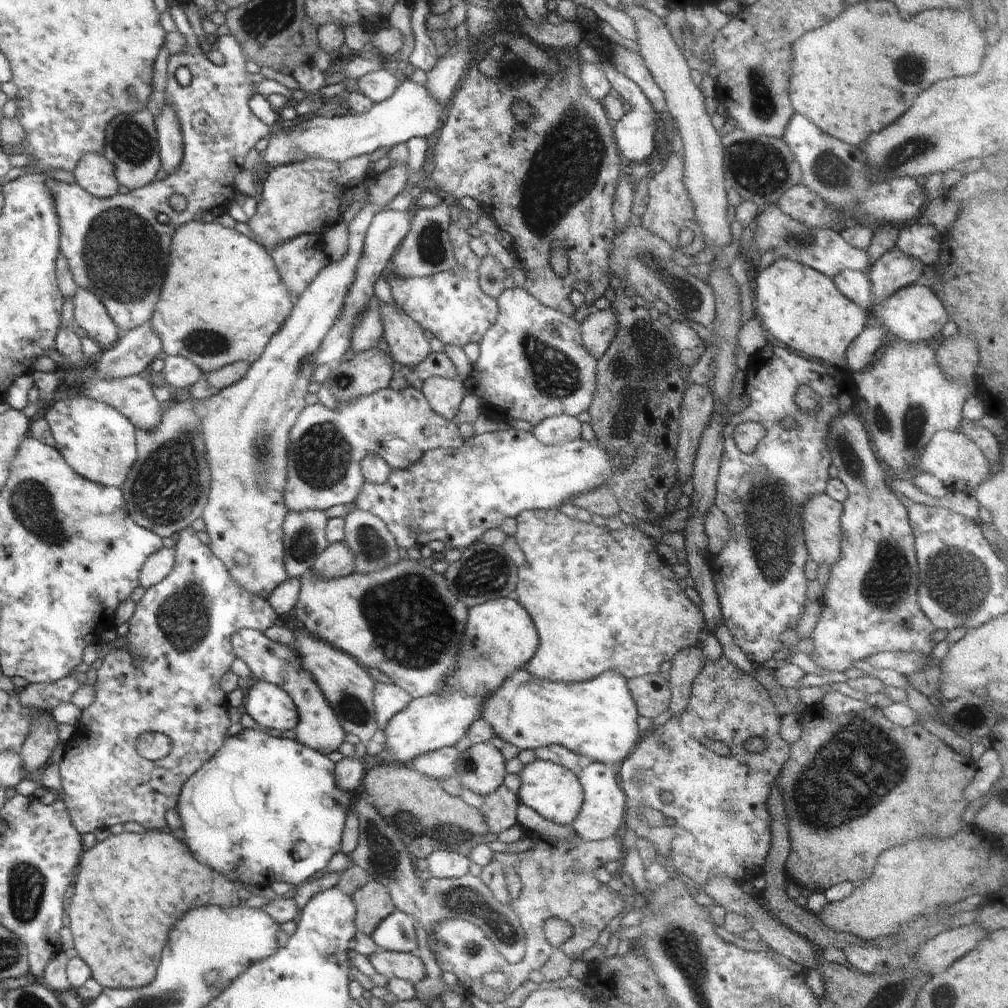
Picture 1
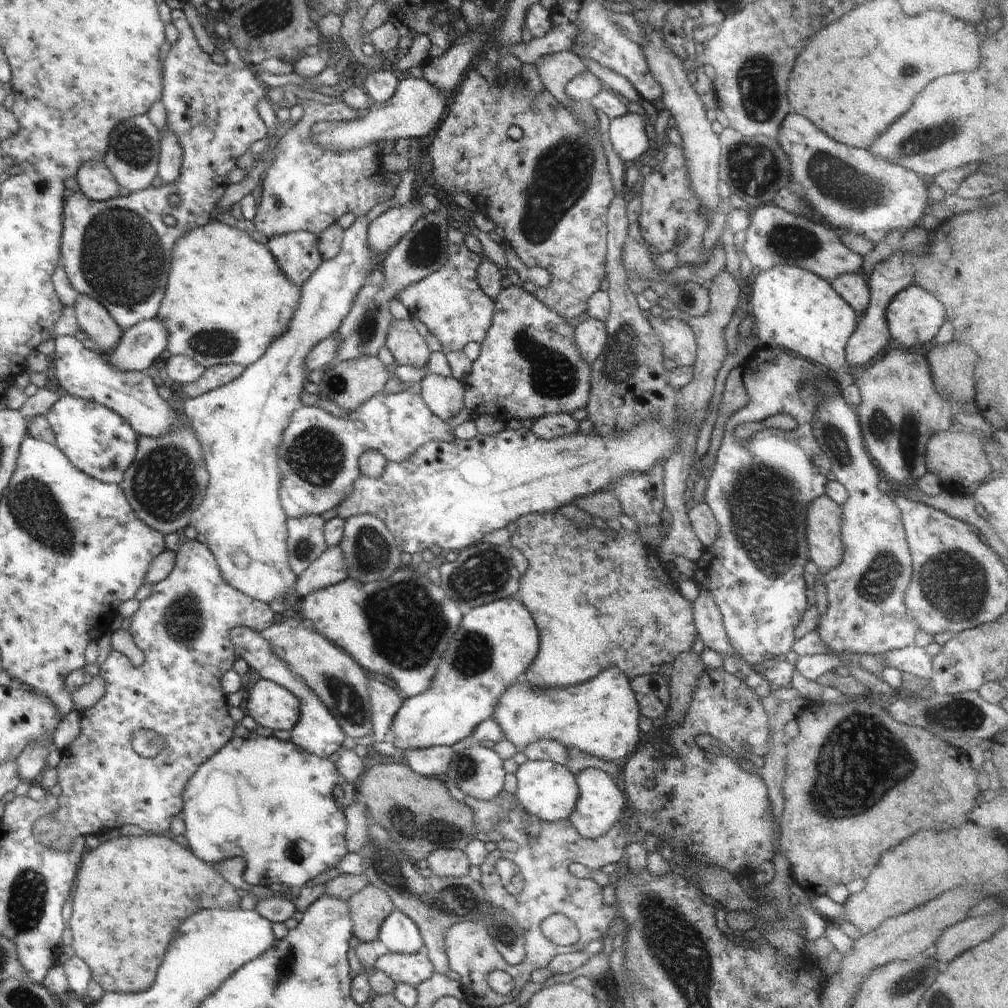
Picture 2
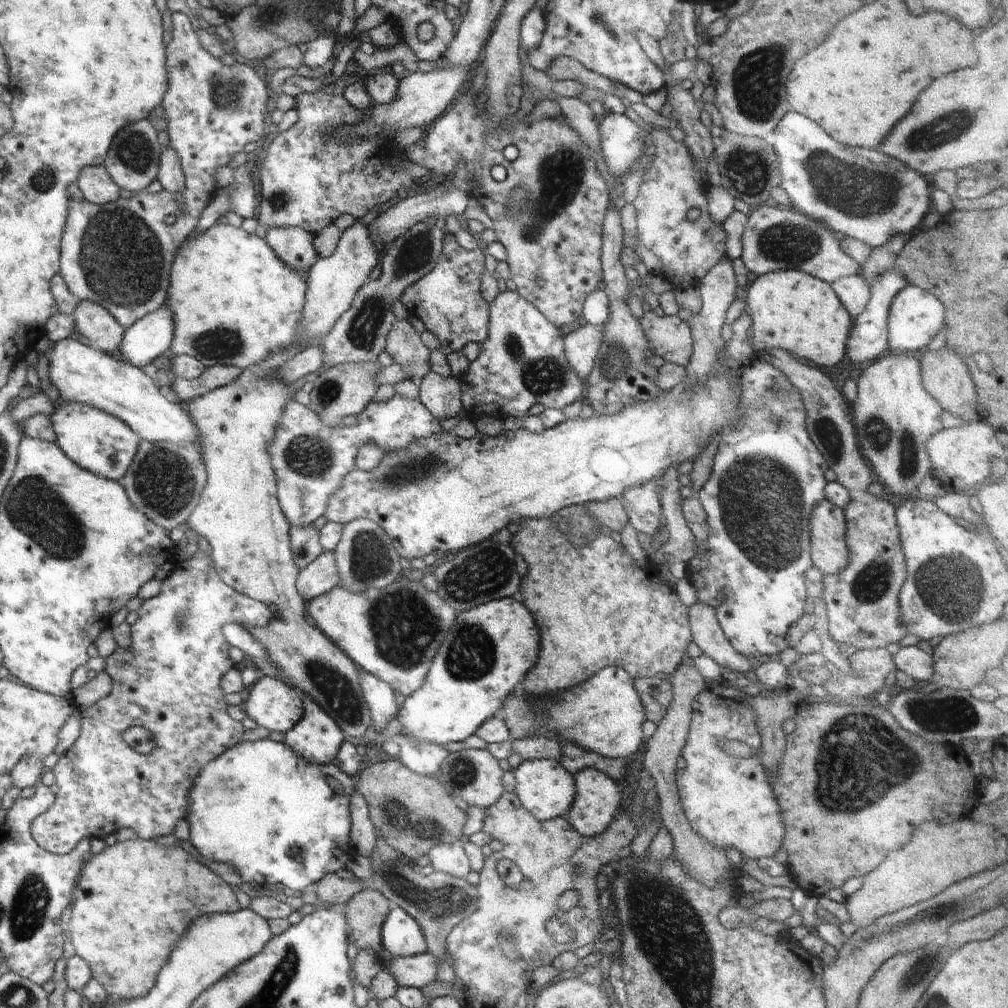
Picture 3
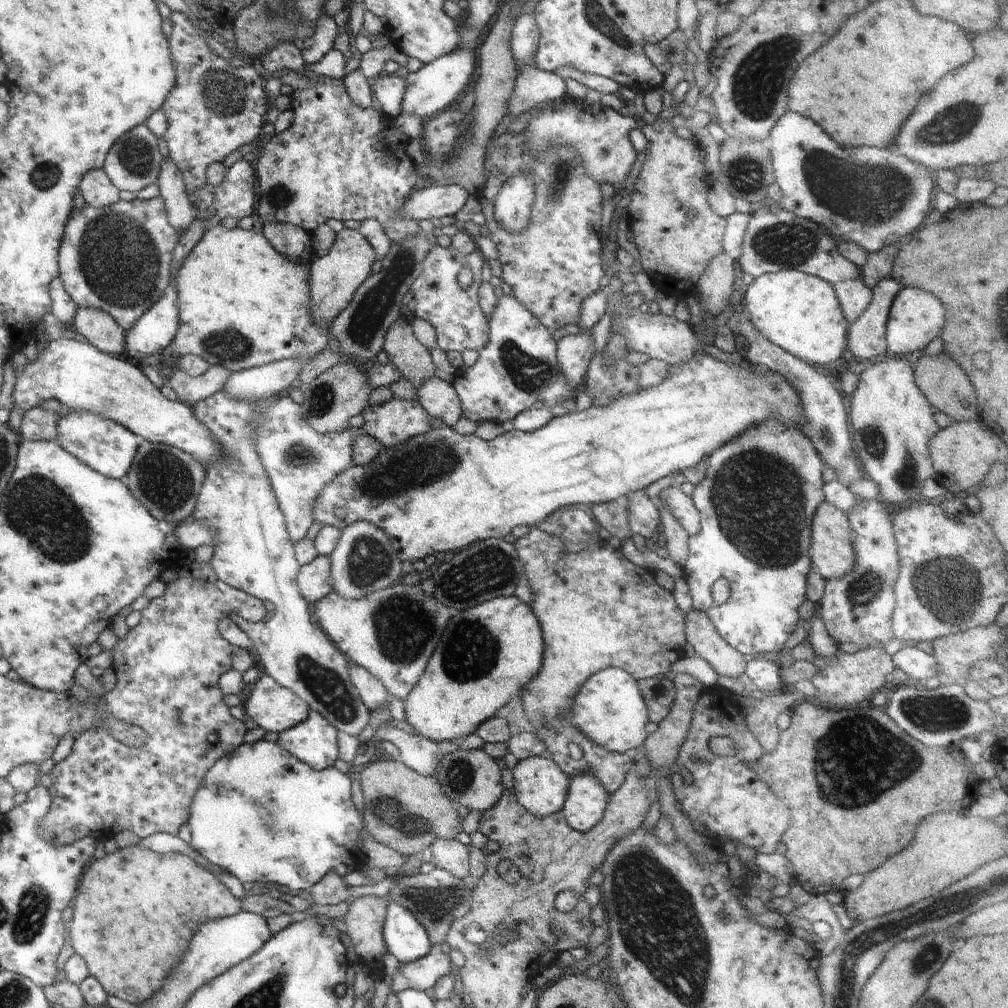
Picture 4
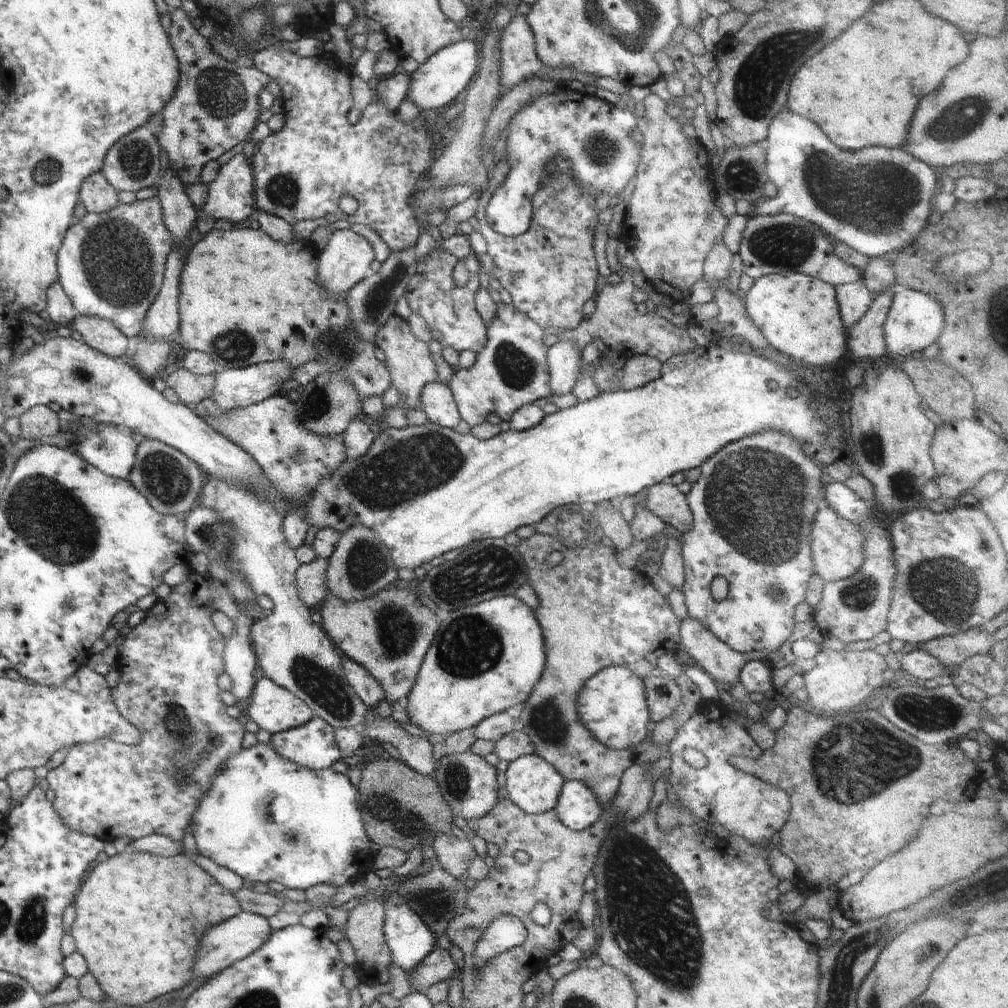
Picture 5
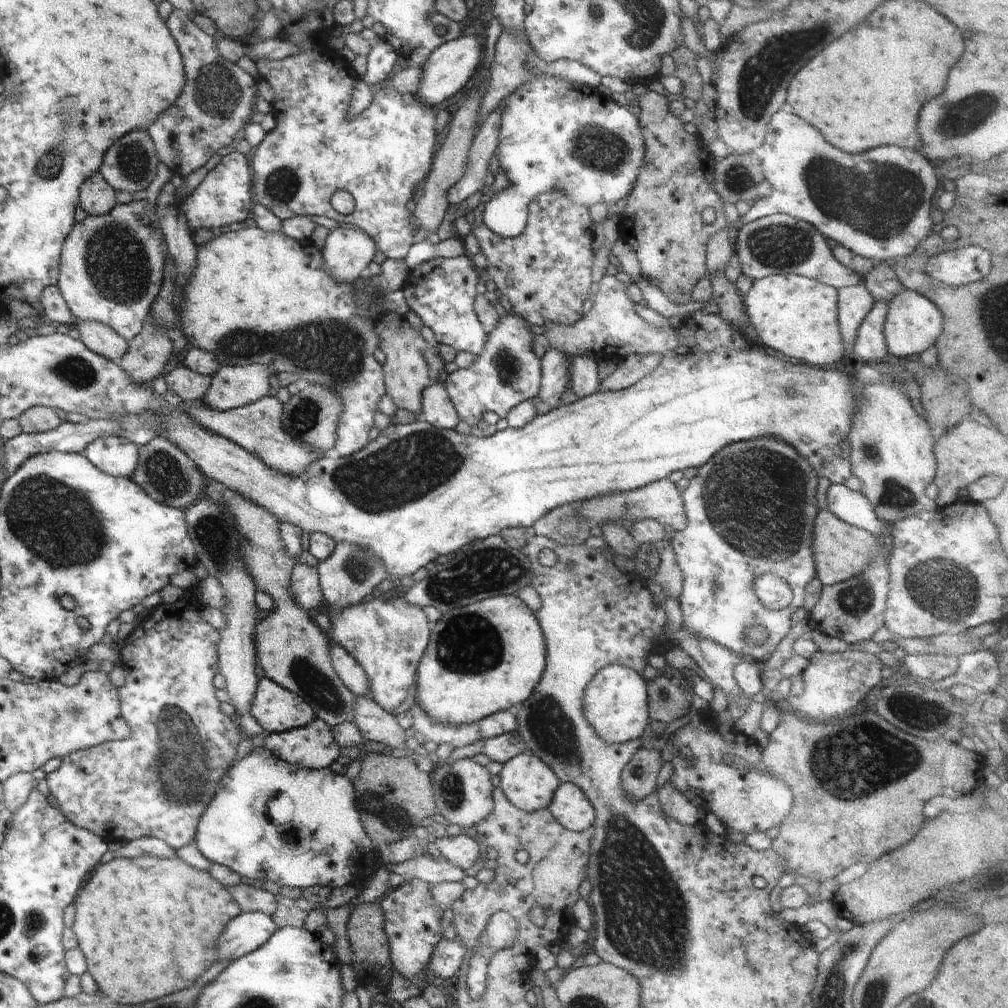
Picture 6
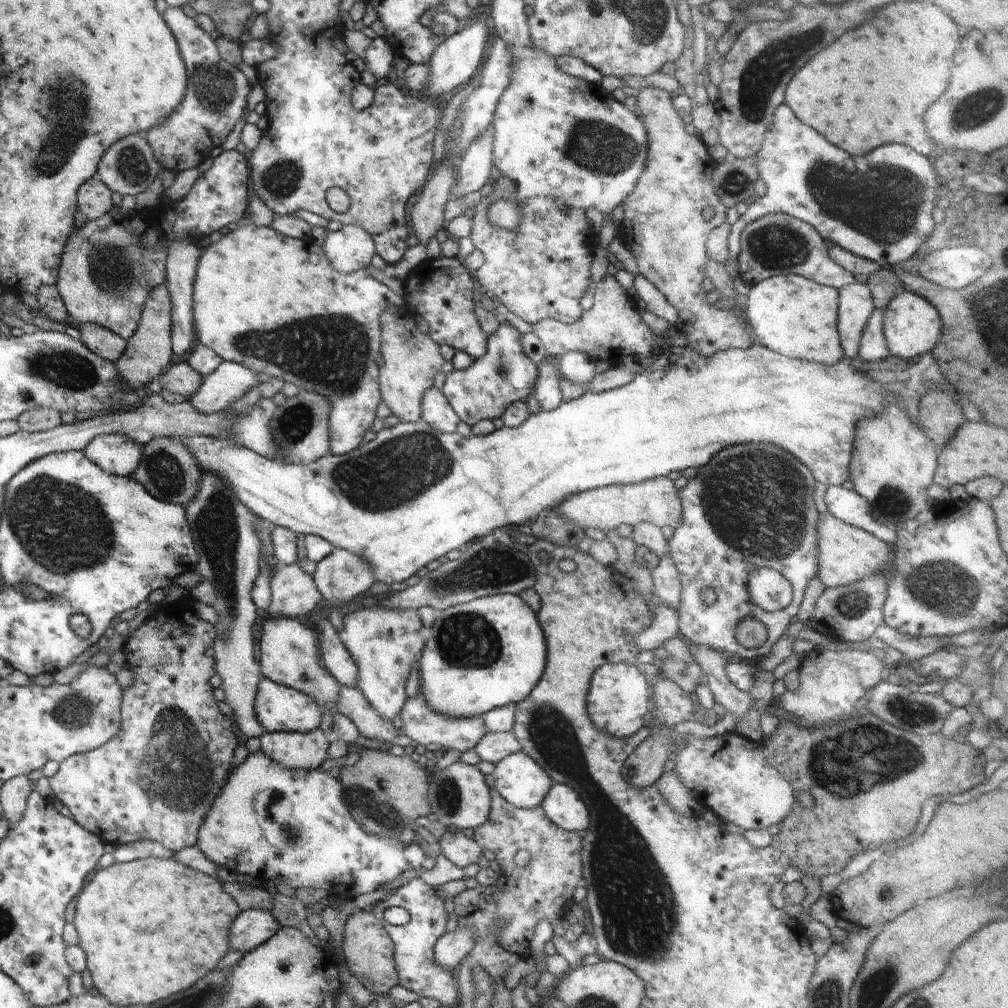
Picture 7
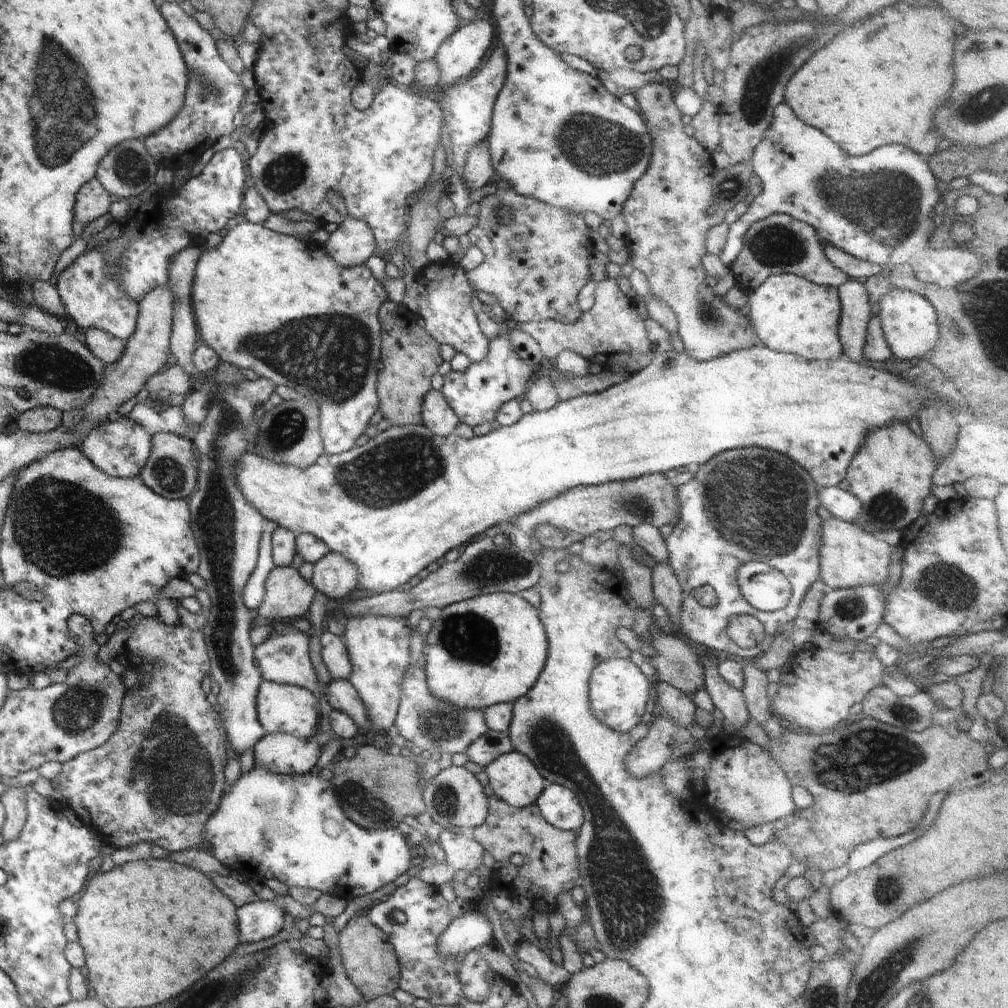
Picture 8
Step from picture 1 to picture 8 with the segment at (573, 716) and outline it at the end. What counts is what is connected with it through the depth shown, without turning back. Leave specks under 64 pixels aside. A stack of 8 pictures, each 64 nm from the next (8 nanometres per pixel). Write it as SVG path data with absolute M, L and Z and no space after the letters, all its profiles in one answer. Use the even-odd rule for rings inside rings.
M614 658L608 662L600 662L589 681L591 710L606 727L610 726L622 733L631 732L647 719L645 710L651 687L641 670L630 659Z

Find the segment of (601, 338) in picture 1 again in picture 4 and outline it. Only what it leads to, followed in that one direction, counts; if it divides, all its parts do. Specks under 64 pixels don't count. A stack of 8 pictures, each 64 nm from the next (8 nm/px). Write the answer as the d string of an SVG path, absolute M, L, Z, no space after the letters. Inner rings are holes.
M583 329L574 335L566 335L558 342L556 360L566 376L570 388L580 388L584 383L591 358L596 354L594 334L591 329Z

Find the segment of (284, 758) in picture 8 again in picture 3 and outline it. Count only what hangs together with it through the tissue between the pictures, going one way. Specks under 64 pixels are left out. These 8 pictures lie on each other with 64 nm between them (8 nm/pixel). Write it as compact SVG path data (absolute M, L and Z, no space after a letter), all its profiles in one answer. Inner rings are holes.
M299 695L304 702L304 712L302 718L286 732L284 743L310 762L332 762L345 736L338 724L316 702L312 702L310 696Z

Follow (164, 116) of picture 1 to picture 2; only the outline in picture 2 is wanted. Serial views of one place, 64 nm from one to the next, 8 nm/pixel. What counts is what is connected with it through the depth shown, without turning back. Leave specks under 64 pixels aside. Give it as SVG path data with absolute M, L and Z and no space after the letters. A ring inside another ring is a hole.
M165 126L160 133L160 154L157 164L157 174L163 182L174 182L180 176L182 148L178 136Z

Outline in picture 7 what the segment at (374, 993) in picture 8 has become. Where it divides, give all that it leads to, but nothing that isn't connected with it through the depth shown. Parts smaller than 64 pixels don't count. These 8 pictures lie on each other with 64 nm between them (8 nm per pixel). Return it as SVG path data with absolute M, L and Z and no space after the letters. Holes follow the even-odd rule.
M356 911L348 918L344 928L343 947L347 968L366 990L377 996L389 995L391 988L399 984L394 963L395 945L371 911Z

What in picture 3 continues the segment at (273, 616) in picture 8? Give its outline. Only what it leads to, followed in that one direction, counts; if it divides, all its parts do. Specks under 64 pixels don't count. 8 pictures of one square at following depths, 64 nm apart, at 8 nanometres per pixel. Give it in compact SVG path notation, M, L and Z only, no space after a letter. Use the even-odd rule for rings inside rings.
M334 550L324 551L315 558L306 568L299 570L296 579L298 594L305 602L330 592L332 588L339 586L340 574L336 568Z

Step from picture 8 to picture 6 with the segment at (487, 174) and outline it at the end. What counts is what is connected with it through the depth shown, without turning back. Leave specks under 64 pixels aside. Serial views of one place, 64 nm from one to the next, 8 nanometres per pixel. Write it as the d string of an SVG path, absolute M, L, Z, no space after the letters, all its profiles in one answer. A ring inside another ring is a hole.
M505 100L479 126L468 150L462 177L449 189L447 198L450 206L466 200L485 186L486 173L499 142L502 107L505 108Z

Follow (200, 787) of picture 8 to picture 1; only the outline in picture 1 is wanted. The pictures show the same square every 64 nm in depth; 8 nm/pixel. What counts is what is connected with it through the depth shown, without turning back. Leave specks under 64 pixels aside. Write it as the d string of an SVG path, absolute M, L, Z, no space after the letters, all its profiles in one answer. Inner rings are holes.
M193 525L190 527L190 530L186 528L186 530L182 530L176 534L176 544L174 544L175 560L172 570L158 584L153 584L150 588L147 588L141 600L136 602L134 614L128 622L128 633L124 637L128 647L114 647L110 649L102 662L100 662L100 668L96 671L97 678L94 684L94 692L96 692L94 694L94 702L88 708L81 711L81 719L75 724L76 732L74 731L74 736L63 745L63 755L59 762L62 784L60 791L62 792L62 796L59 798L64 802L64 806L66 806L70 822L82 834L108 829L113 824L126 824L126 822L142 824L147 830L167 829L164 814L166 814L166 810L176 808L183 784L202 764L208 762L218 752L218 749L224 744L224 740L226 740L226 730L231 725L228 714L230 706L227 701L227 693L222 690L220 681L222 680L222 676L230 671L232 662L237 658L231 643L234 632L238 632L238 630L244 628L255 628L257 631L263 633L274 625L274 621L278 618L278 615L270 606L268 599L264 598L264 596L260 597L258 594L252 594L250 590L242 588L234 580L234 576L230 576L230 572L228 572L228 568L224 566L222 560L216 558L211 548L198 538L196 534L197 529L198 527ZM130 650L139 657L140 661L138 664L134 663ZM146 731L156 731L170 738L172 750L170 750L170 754L166 758L152 762L138 752L138 739Z

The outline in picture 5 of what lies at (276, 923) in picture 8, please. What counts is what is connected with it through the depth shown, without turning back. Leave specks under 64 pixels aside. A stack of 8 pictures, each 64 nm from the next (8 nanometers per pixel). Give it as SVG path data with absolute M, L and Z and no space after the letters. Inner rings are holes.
M241 911L236 916L224 920L222 926L218 926L210 932L210 940L206 940L206 942L202 940L202 952L200 952L196 966L194 966L196 968L194 978L208 978L220 970L230 968L232 964L244 960L246 956L250 956L263 944L266 944L272 931L268 919L256 913Z

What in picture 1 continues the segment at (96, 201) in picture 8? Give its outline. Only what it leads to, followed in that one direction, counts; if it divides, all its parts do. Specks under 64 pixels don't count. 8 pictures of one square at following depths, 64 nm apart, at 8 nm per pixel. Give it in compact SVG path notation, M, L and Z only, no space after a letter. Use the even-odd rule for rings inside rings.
M86 152L86 155L74 168L76 183L92 196L108 198L118 194L120 181L116 170L103 154Z

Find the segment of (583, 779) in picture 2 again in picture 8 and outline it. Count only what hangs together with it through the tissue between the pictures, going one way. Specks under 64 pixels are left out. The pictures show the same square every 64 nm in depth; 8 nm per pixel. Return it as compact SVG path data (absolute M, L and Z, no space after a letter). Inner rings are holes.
M547 783L534 806L538 808L539 814L547 824L568 830L573 834L576 833L574 830L580 829L582 824L583 813L578 802L576 796L568 788Z

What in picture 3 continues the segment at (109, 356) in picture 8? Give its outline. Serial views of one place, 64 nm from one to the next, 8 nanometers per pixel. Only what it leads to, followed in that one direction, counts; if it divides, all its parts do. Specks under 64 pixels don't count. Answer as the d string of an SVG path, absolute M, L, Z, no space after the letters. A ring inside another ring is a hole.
M82 300L74 312L75 331L86 336L99 351L117 355L125 338L124 328L100 304Z

